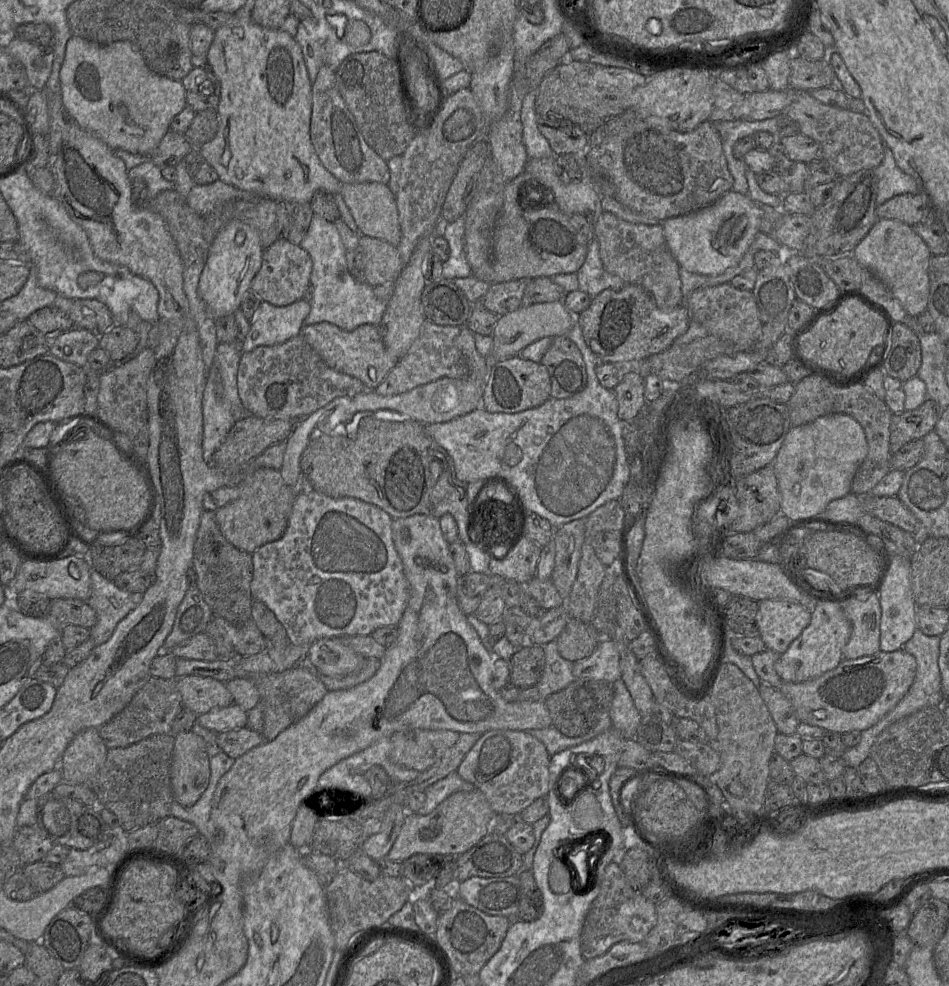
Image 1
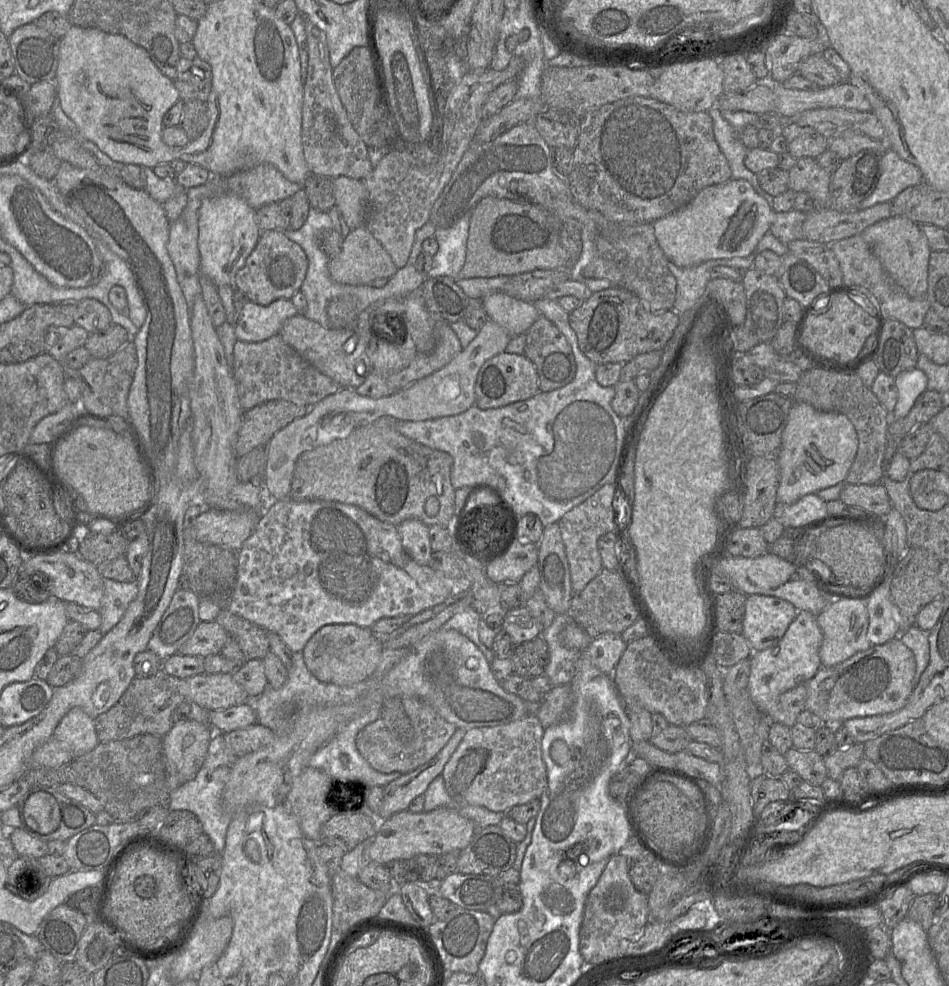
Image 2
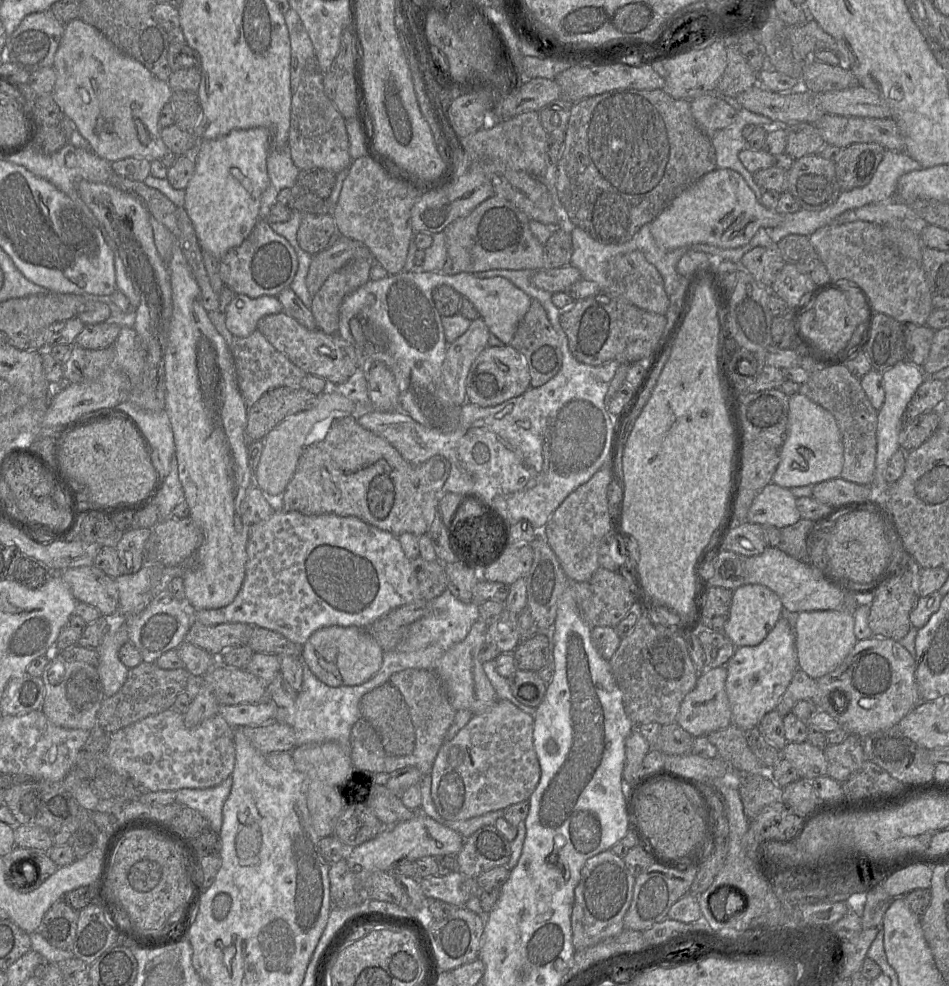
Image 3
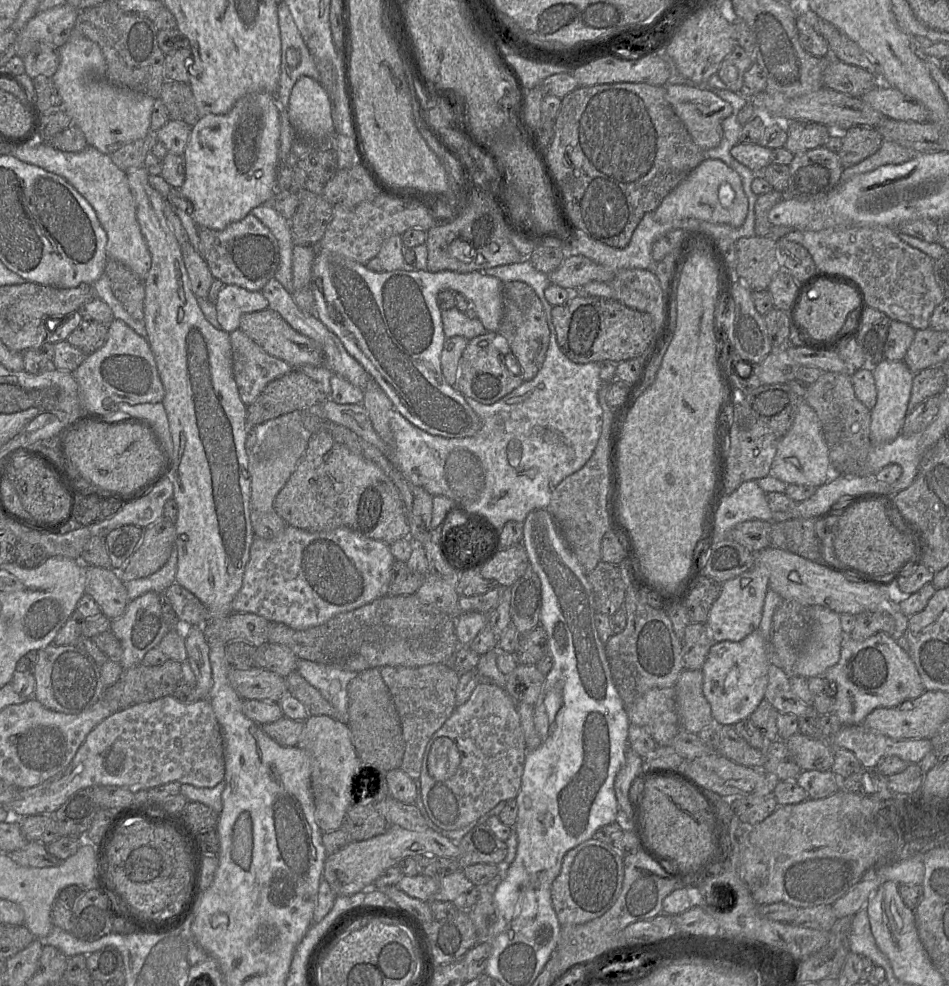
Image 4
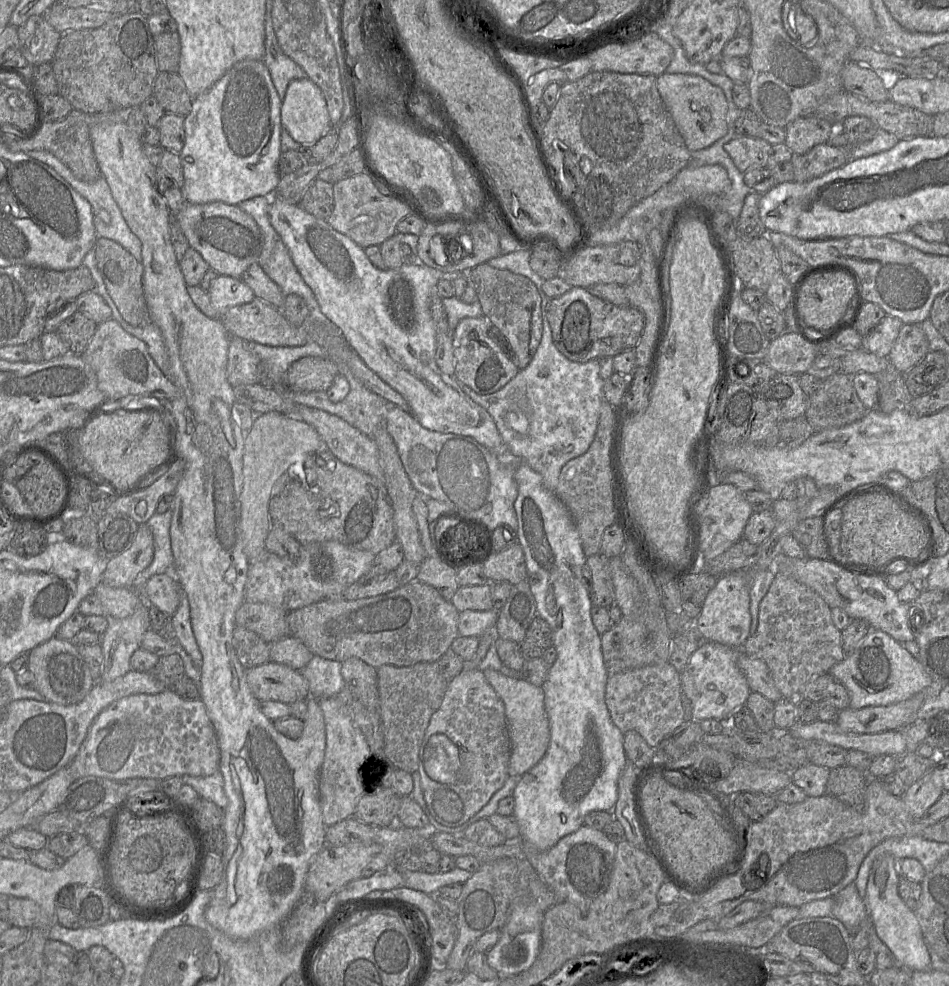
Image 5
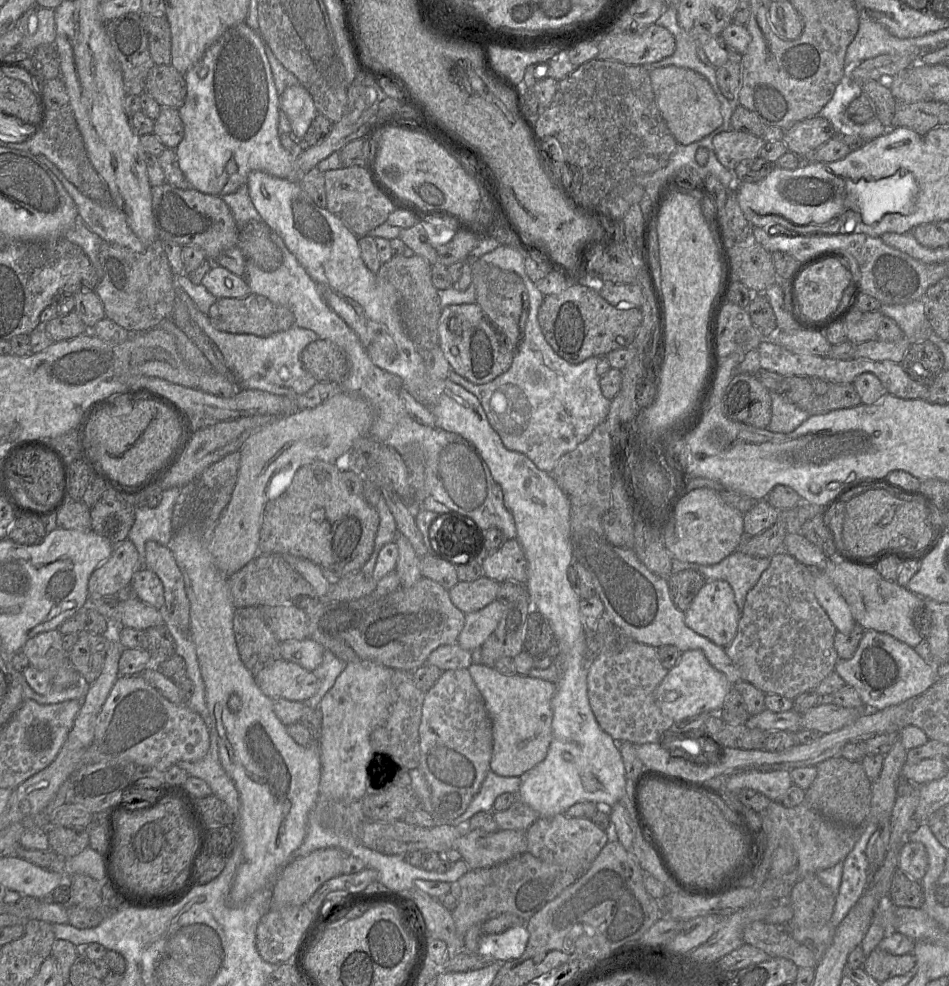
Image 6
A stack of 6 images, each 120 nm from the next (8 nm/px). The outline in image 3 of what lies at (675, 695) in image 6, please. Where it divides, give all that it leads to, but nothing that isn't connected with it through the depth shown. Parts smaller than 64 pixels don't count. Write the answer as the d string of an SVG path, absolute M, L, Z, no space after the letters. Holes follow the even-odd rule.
M781 617L766 638L756 646L737 647L725 664L725 689L731 708L731 725L743 731L757 727L761 719L777 705L799 669L792 624Z

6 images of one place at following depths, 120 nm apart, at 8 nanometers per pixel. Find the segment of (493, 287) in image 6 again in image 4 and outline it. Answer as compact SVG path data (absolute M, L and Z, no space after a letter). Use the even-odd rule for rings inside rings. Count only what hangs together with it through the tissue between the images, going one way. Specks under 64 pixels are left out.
M521 281L504 283L503 316L497 333L507 340L511 352L519 362L523 380L532 380L545 361L550 330L541 300L531 286Z

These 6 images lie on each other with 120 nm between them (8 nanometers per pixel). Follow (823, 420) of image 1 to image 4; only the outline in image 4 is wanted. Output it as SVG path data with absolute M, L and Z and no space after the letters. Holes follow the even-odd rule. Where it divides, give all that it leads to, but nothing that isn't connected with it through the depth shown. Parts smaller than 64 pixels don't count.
M801 399L795 419L788 432L780 438L770 475L786 484L819 487L832 477L829 449L825 442L821 422L814 409Z

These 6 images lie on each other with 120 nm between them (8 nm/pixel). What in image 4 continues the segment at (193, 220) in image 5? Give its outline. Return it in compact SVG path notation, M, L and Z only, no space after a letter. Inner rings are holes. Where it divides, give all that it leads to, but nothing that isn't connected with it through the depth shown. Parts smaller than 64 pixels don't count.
M253 214L228 225L223 230L199 227L200 254L214 279L225 285L236 285L249 291L261 291L275 277L280 263L278 241Z

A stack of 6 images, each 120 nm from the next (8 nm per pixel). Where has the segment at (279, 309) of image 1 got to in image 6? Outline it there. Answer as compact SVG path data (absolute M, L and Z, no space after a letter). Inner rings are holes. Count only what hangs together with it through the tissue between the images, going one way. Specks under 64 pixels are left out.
M212 265L211 269L203 277L201 285L216 299L242 298L251 294L249 286L243 277L233 274L219 265Z

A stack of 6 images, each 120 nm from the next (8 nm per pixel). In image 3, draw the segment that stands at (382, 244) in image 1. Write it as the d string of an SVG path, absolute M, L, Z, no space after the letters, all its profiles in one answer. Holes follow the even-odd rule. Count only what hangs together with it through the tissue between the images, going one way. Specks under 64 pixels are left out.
M337 236L327 249L312 257L305 280L309 293L314 297L327 278L352 258L374 259L363 243Z

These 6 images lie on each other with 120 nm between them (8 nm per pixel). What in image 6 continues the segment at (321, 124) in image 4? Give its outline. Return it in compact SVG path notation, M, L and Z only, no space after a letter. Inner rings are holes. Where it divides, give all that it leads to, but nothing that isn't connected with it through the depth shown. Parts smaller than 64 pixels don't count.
M301 84L289 86L283 91L280 110L287 115L296 138L303 138L318 113L312 96Z

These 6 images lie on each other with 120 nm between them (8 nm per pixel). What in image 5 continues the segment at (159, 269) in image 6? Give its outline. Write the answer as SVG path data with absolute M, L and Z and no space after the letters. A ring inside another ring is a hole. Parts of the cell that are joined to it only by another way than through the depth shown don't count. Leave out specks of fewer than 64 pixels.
M98 237L93 247L98 270L106 290L122 318L134 327L145 326L151 322L143 290L143 265L117 242Z

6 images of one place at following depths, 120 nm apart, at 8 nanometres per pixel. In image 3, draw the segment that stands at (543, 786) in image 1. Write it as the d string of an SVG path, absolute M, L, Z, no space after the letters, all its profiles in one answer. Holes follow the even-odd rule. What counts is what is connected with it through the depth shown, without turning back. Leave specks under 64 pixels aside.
M499 699L486 712L473 715L452 740L442 744L433 762L429 775L437 812L447 821L461 821L529 800L541 776L533 731L534 717L505 699Z

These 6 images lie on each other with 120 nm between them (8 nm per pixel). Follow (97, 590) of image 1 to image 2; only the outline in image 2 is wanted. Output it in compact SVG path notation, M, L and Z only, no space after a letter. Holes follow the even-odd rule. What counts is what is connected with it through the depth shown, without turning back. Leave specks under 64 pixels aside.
M103 578L104 594L102 605L99 609L102 634L110 631L123 617L130 602L138 593L137 578L132 582L119 582Z

